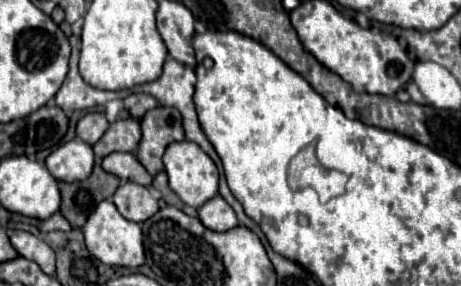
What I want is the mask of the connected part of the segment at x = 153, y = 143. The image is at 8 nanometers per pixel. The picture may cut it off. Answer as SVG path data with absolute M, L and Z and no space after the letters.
M155 107L147 111L147 115L141 119L141 133L143 135L135 151L135 157L151 175L163 169L161 155L165 147L173 141L185 139L181 115L173 107Z

